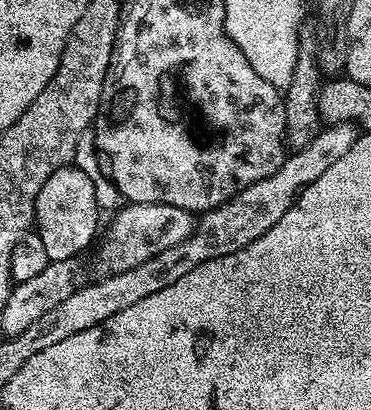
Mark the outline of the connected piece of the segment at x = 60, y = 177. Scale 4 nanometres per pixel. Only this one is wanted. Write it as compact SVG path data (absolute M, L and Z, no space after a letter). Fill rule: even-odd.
M77 164L51 172L51 176L47 176L47 184L39 188L39 196L35 200L35 233L39 240L43 240L50 262L77 258L89 245L94 245L98 237L97 190Z

